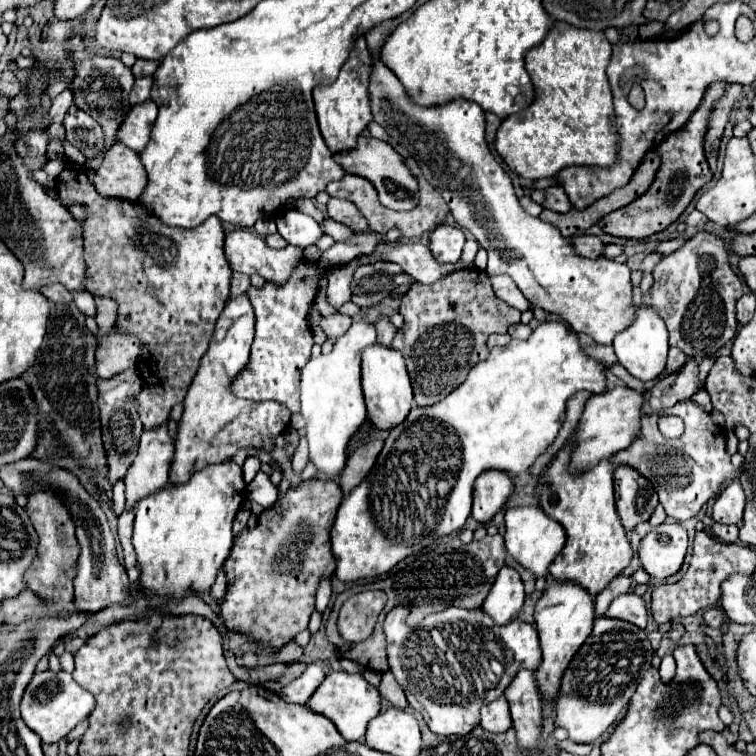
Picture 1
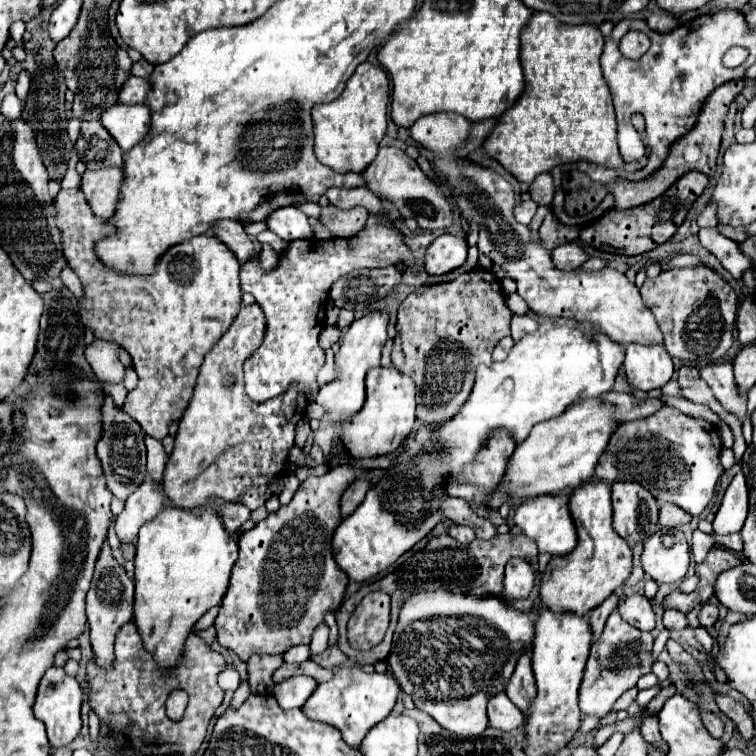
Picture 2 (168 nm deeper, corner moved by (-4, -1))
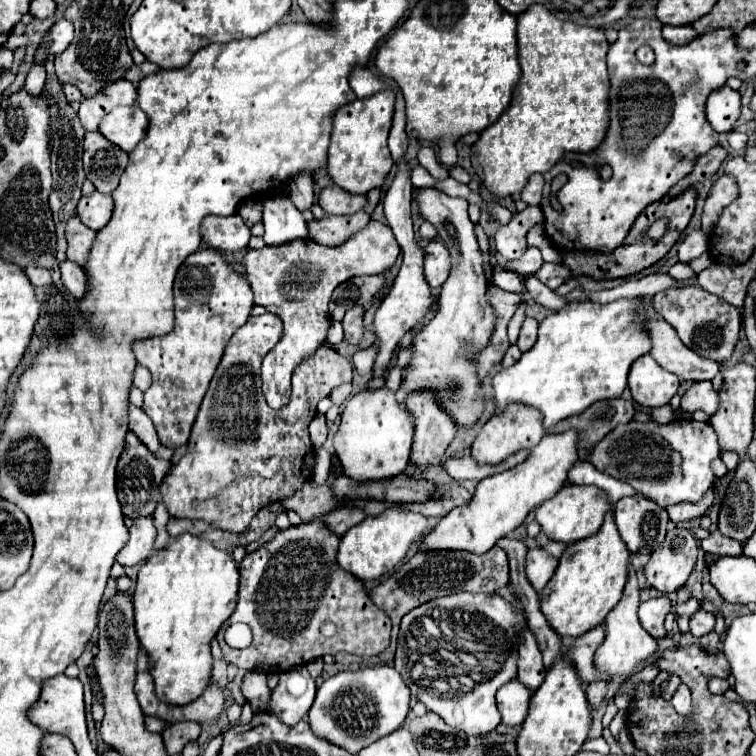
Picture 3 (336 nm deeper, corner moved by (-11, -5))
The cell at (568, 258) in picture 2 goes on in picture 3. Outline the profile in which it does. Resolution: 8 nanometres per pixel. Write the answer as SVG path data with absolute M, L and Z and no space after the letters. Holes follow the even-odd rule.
M543 264L537 274L539 274L539 280L543 280L547 286L553 286L553 288L559 288L567 278L573 276L573 272L565 264Z

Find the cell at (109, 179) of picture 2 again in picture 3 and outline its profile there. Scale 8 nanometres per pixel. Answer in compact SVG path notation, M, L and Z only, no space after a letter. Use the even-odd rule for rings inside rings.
M95 190L89 196L83 196L77 204L79 218L83 220L85 226L89 226L93 230L105 228L105 224L111 220L111 212L113 212L111 194L103 194L99 190Z

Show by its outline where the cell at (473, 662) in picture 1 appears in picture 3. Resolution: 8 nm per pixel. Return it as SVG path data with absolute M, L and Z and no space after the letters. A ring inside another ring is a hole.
M459 592L445 598L437 598L425 602L411 610L401 620L397 654L395 654L395 670L403 676L405 684L411 688L411 694L427 706L427 710L439 714L449 726L461 730L469 736L483 736L495 730L501 722L501 716L495 708L495 692L517 678L517 648L519 648L519 632L527 626L525 614L517 610L509 600L499 594L473 594L473 592ZM429 616L437 628L441 630L439 636L425 634L423 642L417 642L417 632L423 630L423 618Z

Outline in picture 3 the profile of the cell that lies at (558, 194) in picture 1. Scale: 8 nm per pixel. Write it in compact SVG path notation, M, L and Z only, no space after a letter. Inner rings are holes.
M535 174L529 178L529 184L523 188L521 192L521 200L531 204L531 206L541 206L541 200L543 200L543 186L545 186L545 180L541 174Z

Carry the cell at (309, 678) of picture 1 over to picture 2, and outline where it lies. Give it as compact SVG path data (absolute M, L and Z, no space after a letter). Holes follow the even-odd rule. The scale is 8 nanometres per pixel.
M290 676L284 682L276 684L272 690L272 696L276 698L276 702L284 708L302 708L304 702L310 698L310 694L316 688L316 680L310 676Z

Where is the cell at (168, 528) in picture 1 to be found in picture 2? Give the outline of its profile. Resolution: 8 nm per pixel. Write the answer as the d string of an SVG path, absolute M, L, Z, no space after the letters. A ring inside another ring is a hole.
M208 500L206 506L196 510L164 508L138 534L134 558L134 622L144 638L146 650L162 670L170 670L170 666L180 662L184 638L188 638L194 624L210 608L222 602L230 572L238 560L238 542L222 526L214 508L216 500Z

